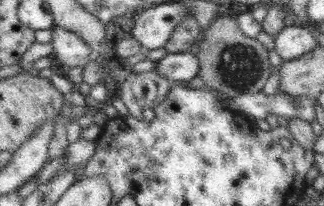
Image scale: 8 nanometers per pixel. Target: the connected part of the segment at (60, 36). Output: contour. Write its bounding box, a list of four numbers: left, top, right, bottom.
[51,26,94,68]

